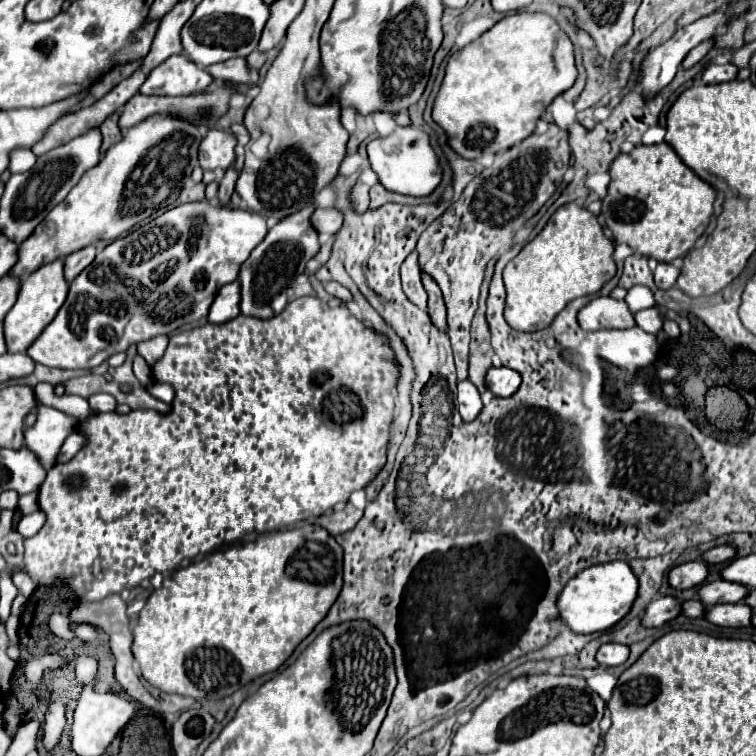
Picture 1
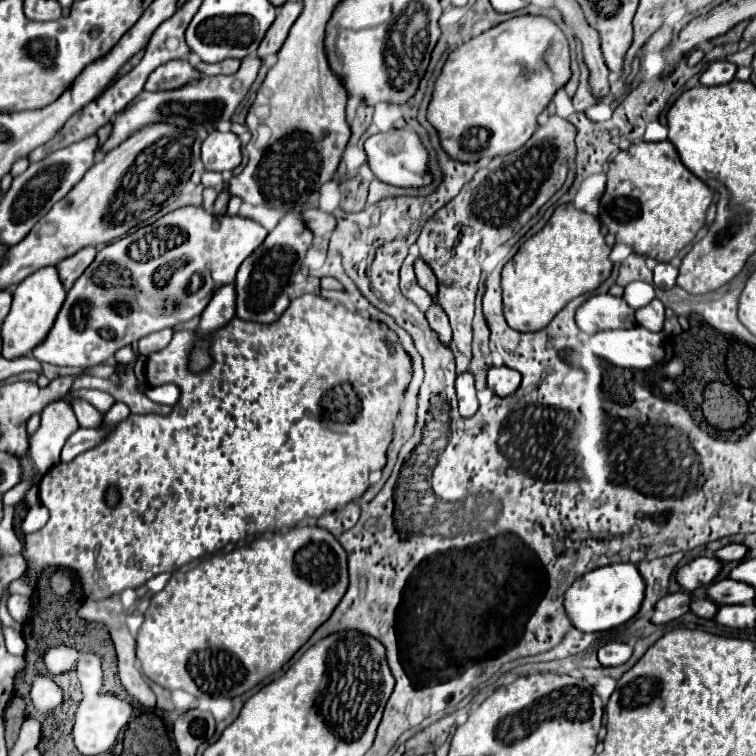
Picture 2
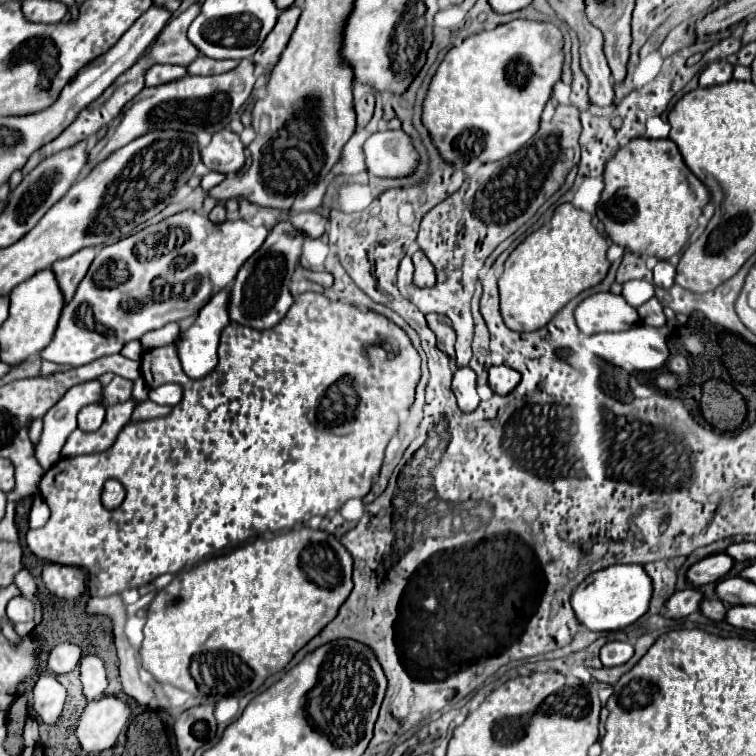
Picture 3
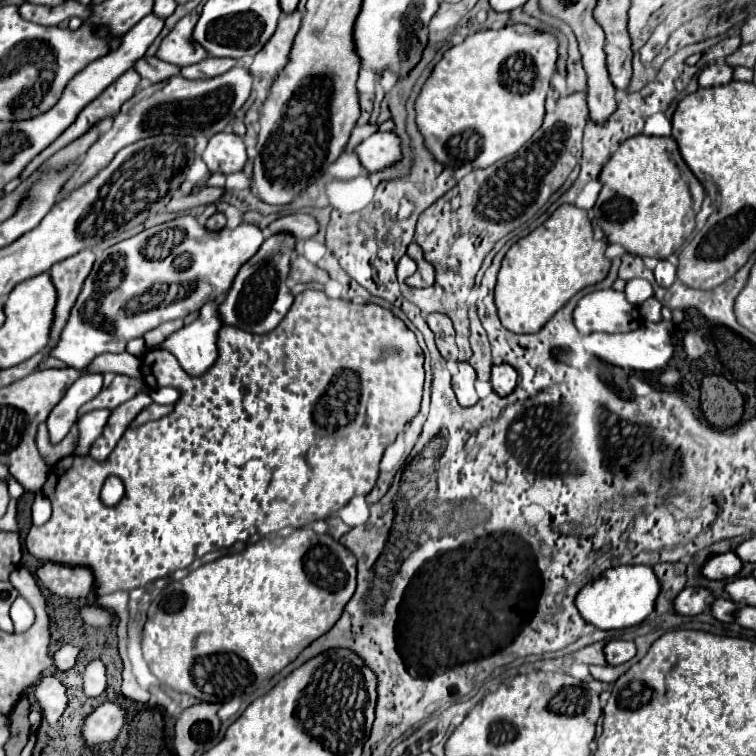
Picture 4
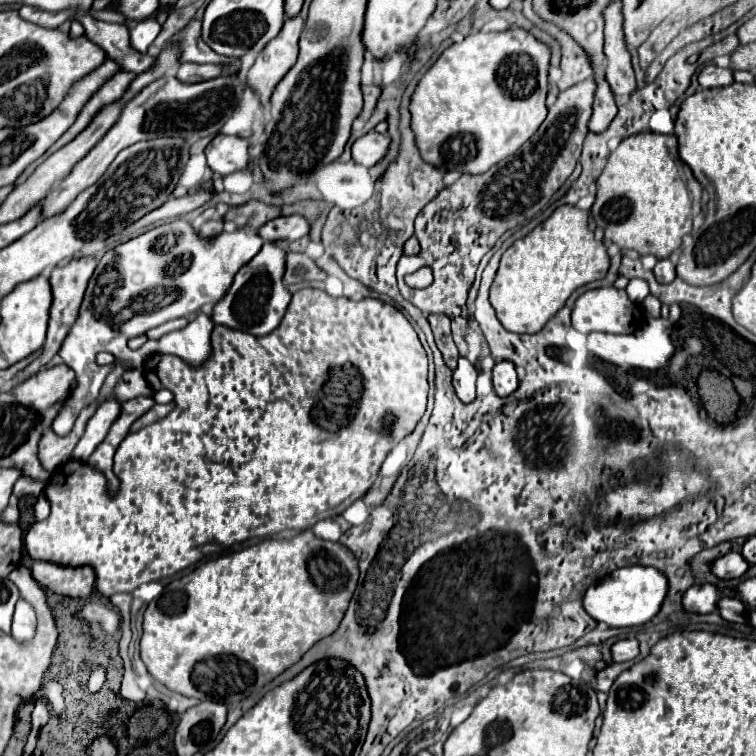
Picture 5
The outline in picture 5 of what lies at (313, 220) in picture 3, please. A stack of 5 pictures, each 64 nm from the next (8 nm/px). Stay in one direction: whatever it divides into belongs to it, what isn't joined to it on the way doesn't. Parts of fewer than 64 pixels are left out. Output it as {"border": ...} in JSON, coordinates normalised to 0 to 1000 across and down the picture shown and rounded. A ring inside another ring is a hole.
{"border":[[[368,286],[357,294],[352,294],[344,304],[341,312],[349,320],[376,320],[384,323],[399,312],[405,312],[410,304],[405,288],[399,286]]]}

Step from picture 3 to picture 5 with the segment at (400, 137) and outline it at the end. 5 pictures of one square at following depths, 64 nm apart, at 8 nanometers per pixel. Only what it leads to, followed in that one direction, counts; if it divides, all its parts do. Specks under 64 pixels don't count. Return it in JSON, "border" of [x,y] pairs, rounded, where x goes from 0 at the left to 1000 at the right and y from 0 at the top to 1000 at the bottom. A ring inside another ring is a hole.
{"border":[[[492,172],[466,190],[466,212],[471,217],[489,222],[508,206],[513,188],[516,188],[513,177],[500,177],[500,175]]]}

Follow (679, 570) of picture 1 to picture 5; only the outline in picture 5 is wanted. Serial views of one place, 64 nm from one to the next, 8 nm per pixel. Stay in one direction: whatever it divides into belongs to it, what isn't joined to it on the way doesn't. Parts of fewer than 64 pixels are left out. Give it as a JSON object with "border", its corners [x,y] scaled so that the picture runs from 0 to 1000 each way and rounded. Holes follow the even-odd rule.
{"border":[[[966,730],[944,743],[942,757],[950,765],[979,765],[989,751],[992,751],[992,746],[984,741],[984,735],[979,730]]]}

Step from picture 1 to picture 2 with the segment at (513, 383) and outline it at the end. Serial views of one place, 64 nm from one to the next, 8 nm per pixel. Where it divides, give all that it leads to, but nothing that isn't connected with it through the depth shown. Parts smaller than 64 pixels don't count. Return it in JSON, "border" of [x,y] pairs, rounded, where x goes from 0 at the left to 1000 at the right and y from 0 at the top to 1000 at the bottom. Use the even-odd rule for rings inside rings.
{"border":[[[661,484],[661,487],[648,487],[646,489],[646,511],[659,521],[659,524],[672,524],[688,511],[688,492]]]}

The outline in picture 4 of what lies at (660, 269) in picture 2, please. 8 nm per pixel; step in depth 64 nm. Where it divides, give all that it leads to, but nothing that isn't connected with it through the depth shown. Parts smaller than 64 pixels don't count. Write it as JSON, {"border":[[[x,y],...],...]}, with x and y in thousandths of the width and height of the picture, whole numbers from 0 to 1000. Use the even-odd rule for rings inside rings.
{"border":[[[873,344],[870,352],[865,354],[865,365],[868,365],[868,373],[878,381],[889,378],[892,370],[894,370],[894,352],[889,352],[884,344]]]}

